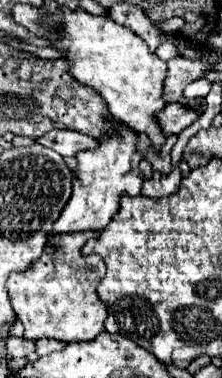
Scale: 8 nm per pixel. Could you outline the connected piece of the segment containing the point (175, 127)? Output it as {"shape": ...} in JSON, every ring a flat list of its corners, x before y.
{"shape":[[167,104,165,110,157,114,157,118,161,118,161,130,165,130,165,134,179,134,185,126,199,118,199,112,189,110,181,104]]}

